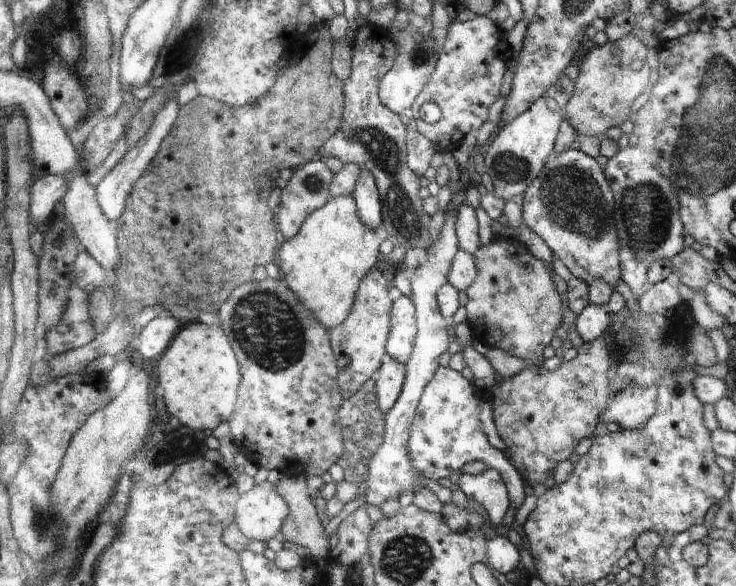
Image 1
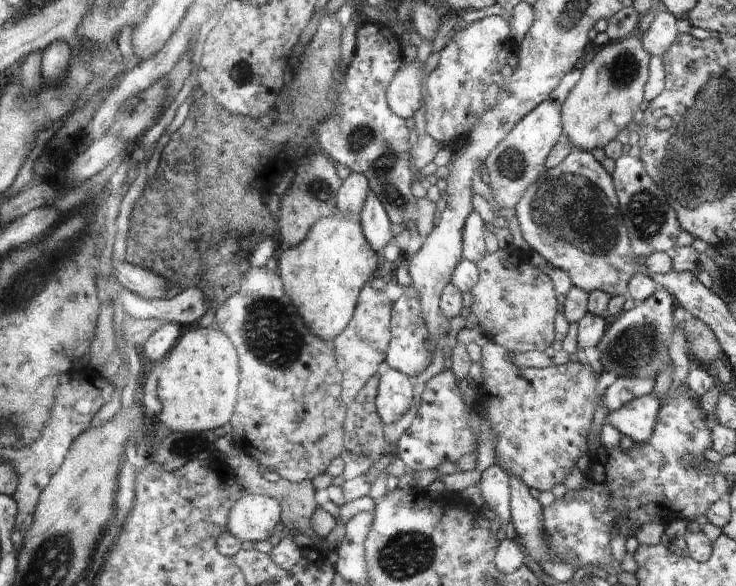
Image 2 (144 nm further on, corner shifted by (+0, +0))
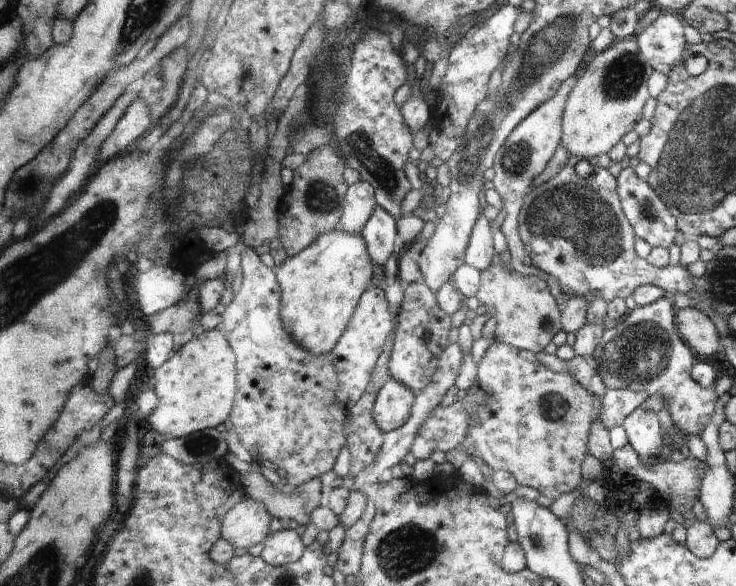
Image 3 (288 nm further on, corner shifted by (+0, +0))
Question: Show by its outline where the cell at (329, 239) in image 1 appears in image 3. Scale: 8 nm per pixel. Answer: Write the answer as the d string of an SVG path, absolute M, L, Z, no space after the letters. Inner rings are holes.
M343 226L323 232L313 246L297 256L289 256L275 268L283 290L285 326L289 332L315 354L331 354L347 332L357 312L359 300L365 296L375 280L375 262L369 256L369 246L363 236L347 232Z

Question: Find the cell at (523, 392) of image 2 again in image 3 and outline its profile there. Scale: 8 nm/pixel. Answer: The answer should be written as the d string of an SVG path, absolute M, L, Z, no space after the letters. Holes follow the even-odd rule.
M493 342L479 360L475 384L465 400L469 416L475 416L465 448L475 452L487 470L509 472L519 486L531 486L555 500L583 482L579 466L587 430L595 420L593 404L593 396L569 372L557 374L541 366L533 352Z

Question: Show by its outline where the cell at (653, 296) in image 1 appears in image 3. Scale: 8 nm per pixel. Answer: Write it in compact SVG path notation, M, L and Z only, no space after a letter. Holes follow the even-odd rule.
M663 296L649 306L629 310L613 328L603 328L603 338L597 342L591 356L595 358L597 374L605 386L613 390L645 392L647 398L651 394L661 394L673 426L687 436L695 436L705 430L717 396L713 394L713 388L703 388L693 378L693 366L699 362L699 356L685 338L679 336L677 310L679 308L673 304L671 296Z

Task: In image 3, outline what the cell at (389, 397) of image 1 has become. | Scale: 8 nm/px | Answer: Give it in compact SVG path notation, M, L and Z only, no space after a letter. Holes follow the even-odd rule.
M389 380L381 390L375 404L375 420L381 426L383 434L395 432L407 424L417 402L417 392L399 380Z

